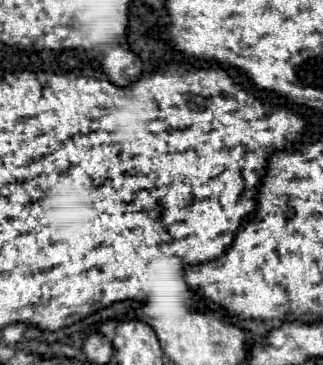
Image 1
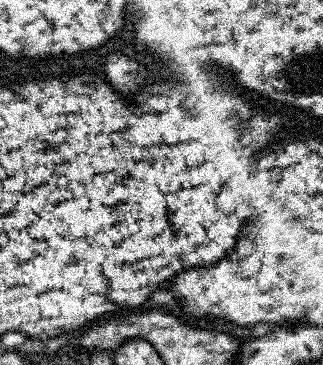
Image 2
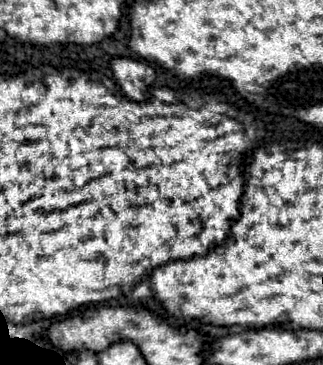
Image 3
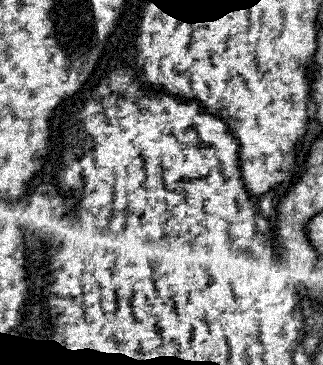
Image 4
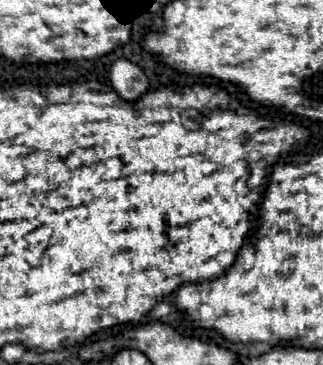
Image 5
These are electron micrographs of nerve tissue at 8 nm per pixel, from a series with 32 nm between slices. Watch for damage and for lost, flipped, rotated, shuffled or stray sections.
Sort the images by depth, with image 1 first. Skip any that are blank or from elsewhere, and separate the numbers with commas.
1, 5, 2, 4, 3

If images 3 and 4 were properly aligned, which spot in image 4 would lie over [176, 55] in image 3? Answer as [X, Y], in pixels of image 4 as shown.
[30, 159]

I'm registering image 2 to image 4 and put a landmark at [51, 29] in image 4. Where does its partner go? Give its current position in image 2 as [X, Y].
[297, 55]

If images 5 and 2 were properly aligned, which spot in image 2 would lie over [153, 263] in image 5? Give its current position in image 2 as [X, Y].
[156, 249]

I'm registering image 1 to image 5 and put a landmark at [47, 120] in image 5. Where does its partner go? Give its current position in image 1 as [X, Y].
[44, 108]

